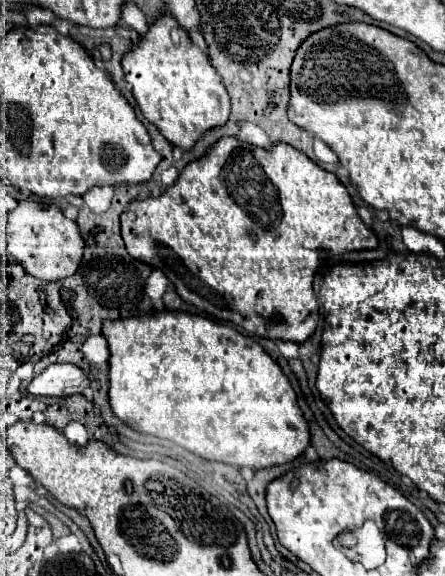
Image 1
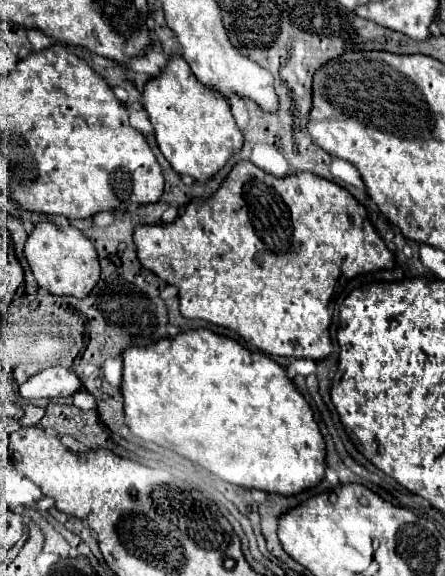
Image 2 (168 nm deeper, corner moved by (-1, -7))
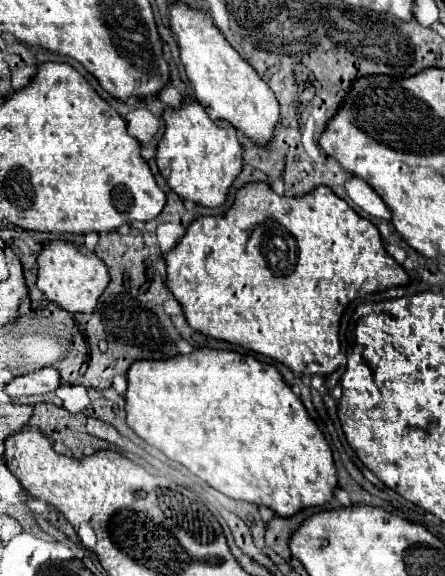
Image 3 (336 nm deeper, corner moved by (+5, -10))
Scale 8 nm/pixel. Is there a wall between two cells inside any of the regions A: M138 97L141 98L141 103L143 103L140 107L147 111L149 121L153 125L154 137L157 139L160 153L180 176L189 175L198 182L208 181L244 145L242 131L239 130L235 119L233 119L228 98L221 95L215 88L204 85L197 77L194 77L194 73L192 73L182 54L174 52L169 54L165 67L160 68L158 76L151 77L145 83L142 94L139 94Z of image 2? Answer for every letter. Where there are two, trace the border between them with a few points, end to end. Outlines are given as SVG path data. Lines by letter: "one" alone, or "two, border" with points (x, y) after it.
A: one

